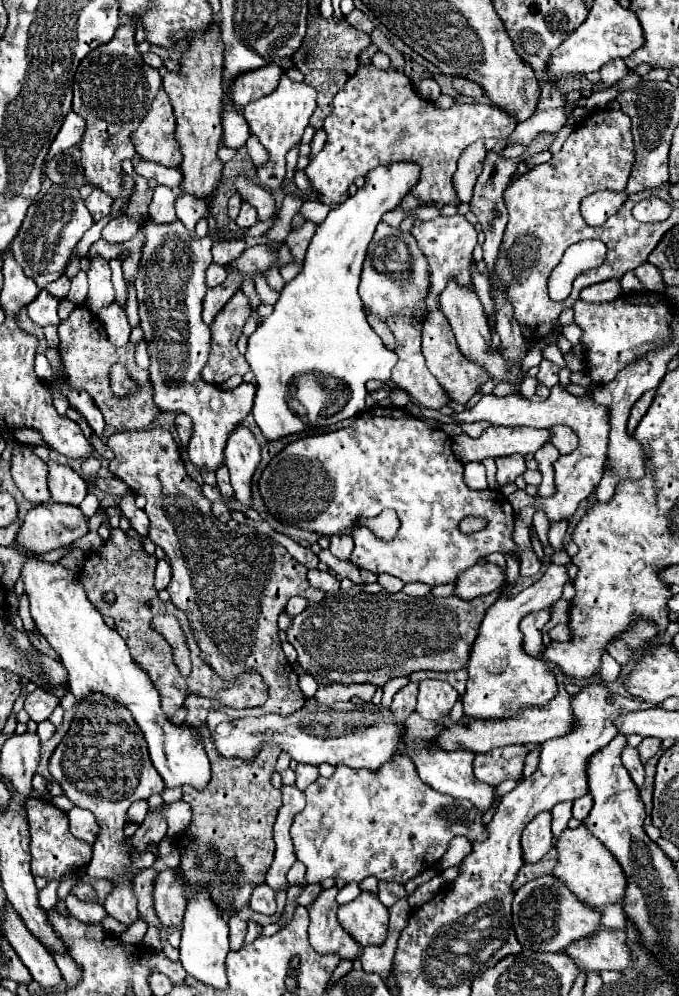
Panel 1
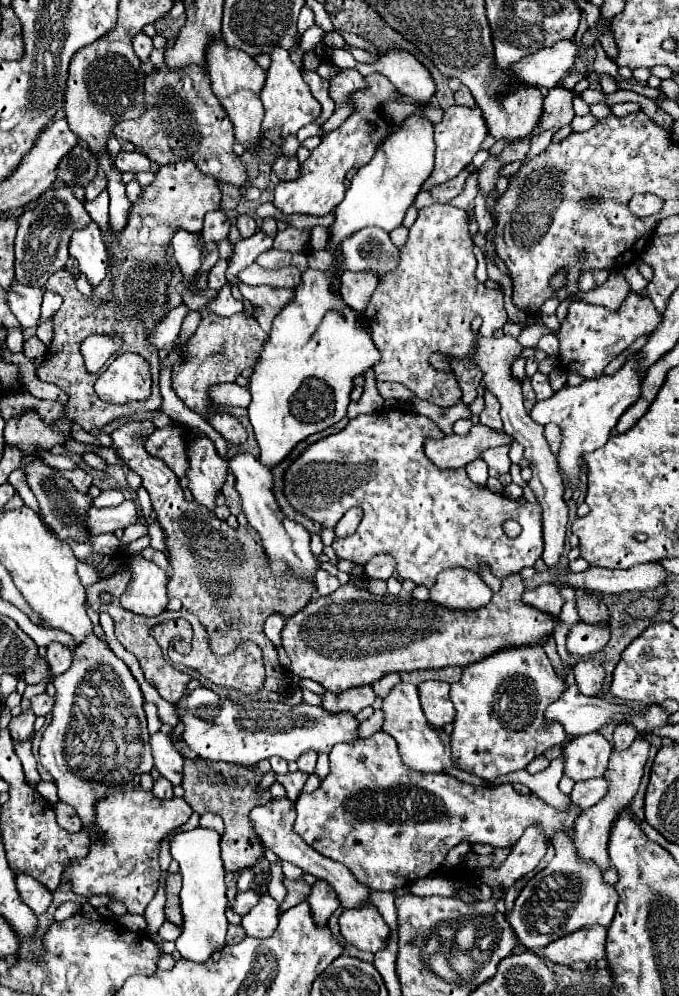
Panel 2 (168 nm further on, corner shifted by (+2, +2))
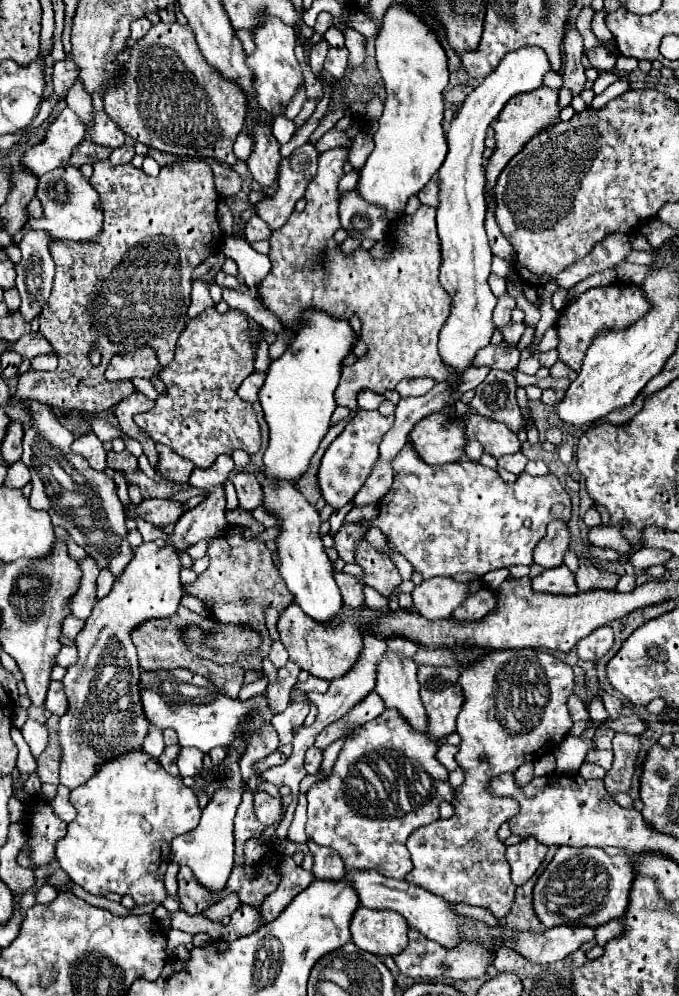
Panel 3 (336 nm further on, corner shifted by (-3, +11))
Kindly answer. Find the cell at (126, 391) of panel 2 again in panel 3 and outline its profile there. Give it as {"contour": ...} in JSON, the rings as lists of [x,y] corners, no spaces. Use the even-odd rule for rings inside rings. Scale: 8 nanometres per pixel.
{"contour":[[[206,308],[200,316],[192,318],[184,328],[184,334],[178,338],[176,356],[168,366],[160,366],[152,348],[140,348],[136,352],[114,356],[110,366],[106,368],[108,380],[132,380],[134,376],[142,378],[160,378],[166,386],[166,394],[156,400],[152,412],[138,414],[136,424],[152,436],[154,442],[172,448],[178,456],[194,462],[196,468],[208,468],[220,454],[232,454],[234,450],[244,450],[248,454],[256,454],[262,446],[260,424],[256,420],[256,412],[252,404],[238,398],[236,390],[242,380],[254,372],[254,346],[248,338],[248,322],[240,310],[228,310],[226,314],[218,314],[216,308]]]}

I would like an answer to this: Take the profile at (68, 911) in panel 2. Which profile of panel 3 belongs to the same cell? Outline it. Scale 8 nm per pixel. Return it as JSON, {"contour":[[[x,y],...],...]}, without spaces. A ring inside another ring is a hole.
{"contour":[[[42,886],[42,888],[38,888],[38,892],[34,894],[34,900],[36,900],[38,904],[46,904],[46,902],[52,902],[56,896],[58,896],[58,892],[56,892],[54,886]]]}

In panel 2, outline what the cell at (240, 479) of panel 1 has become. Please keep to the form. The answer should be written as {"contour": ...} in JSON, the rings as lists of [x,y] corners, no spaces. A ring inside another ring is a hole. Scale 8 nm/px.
{"contour":[[[235,453],[229,459],[229,469],[237,479],[235,489],[237,489],[239,497],[241,497],[243,513],[247,515],[249,525],[261,535],[263,549],[265,549],[265,553],[269,557],[273,575],[283,575],[285,569],[293,569],[295,575],[313,579],[315,569],[319,567],[319,563],[317,563],[317,559],[313,557],[313,553],[309,549],[309,533],[307,533],[305,527],[301,527],[299,523],[287,519],[279,511],[277,501],[275,501],[273,491],[271,491],[271,487],[273,487],[271,471],[267,467],[263,467],[263,463],[257,457],[253,457],[251,453]]]}

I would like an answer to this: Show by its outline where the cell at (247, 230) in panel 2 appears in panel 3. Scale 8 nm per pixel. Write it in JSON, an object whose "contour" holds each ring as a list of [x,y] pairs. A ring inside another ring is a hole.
{"contour":[[[254,216],[254,218],[246,224],[244,232],[246,232],[246,240],[248,240],[248,242],[254,242],[254,240],[268,240],[270,234],[272,234],[272,232],[268,230],[268,224],[266,224],[262,218],[258,218],[258,216]]]}

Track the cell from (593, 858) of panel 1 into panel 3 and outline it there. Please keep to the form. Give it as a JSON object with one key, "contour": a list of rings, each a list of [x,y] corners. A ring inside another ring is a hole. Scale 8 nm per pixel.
{"contour":[[[616,734],[612,740],[612,750],[614,750],[614,764],[604,776],[606,790],[610,796],[614,796],[614,792],[630,790],[632,774],[636,768],[636,758],[640,752],[640,740],[638,736]]]}

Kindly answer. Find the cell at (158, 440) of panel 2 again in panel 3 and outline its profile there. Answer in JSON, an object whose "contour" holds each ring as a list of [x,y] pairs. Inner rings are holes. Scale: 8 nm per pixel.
{"contour":[[[156,444],[156,450],[160,450],[160,458],[158,458],[158,472],[162,474],[164,480],[174,482],[174,484],[184,484],[190,478],[192,472],[192,462],[180,458],[178,454],[174,454],[170,448]]]}

